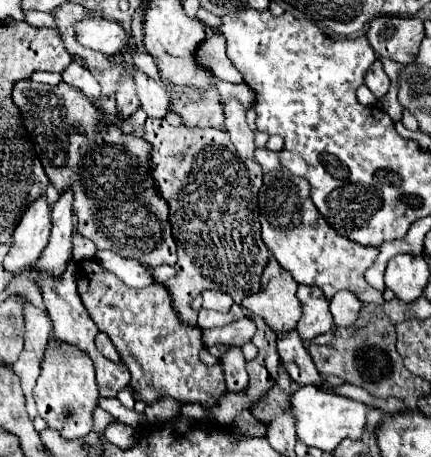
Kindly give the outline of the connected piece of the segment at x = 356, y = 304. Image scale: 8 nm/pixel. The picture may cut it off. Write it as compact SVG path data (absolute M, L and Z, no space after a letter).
M339 291L331 299L331 315L335 321L335 327L351 327L361 313L361 301L351 291Z

